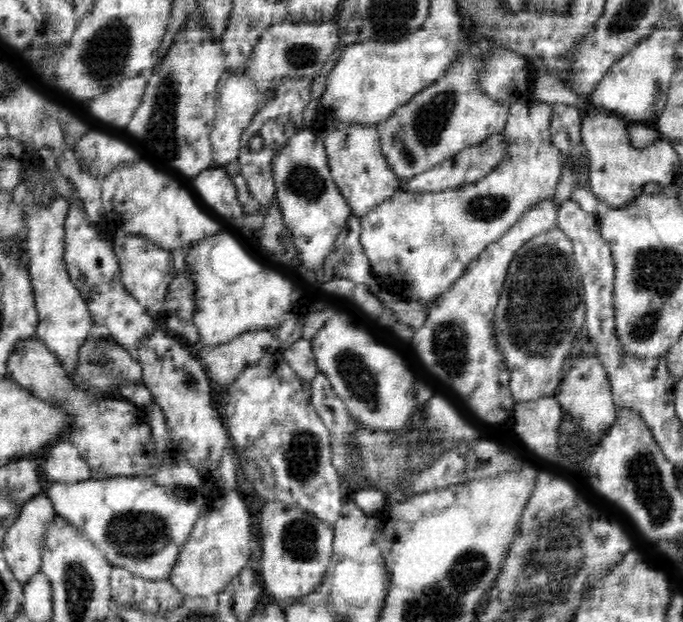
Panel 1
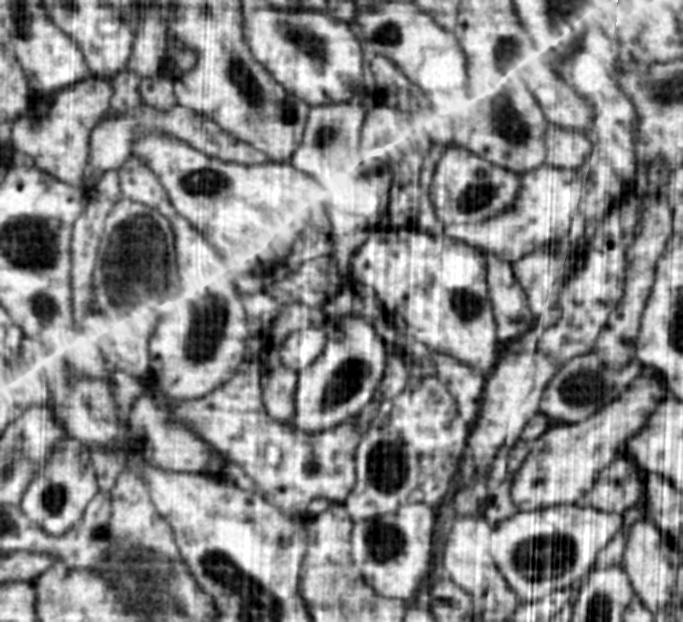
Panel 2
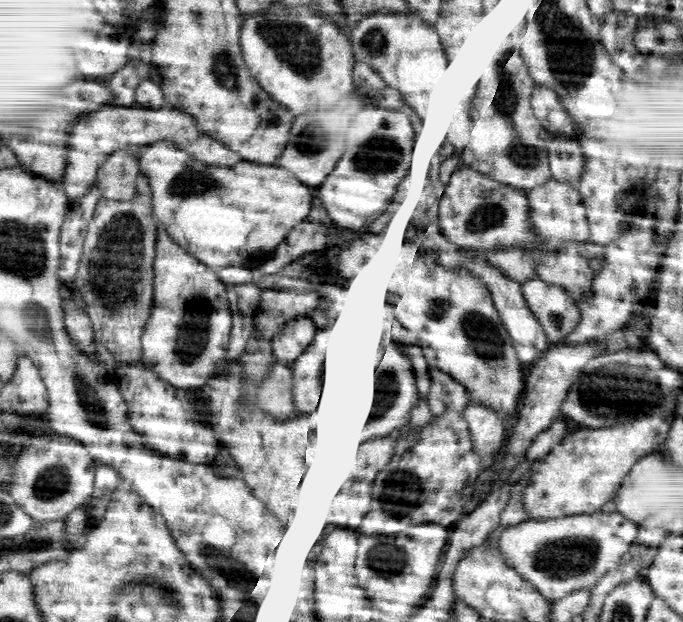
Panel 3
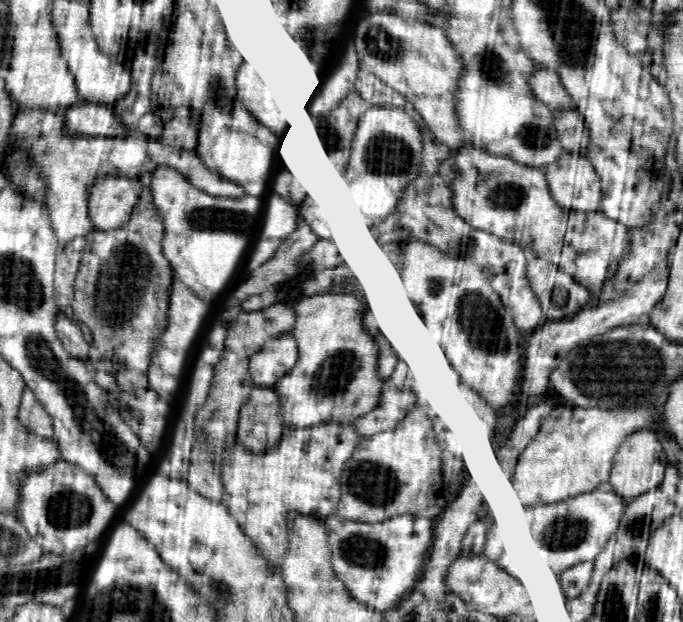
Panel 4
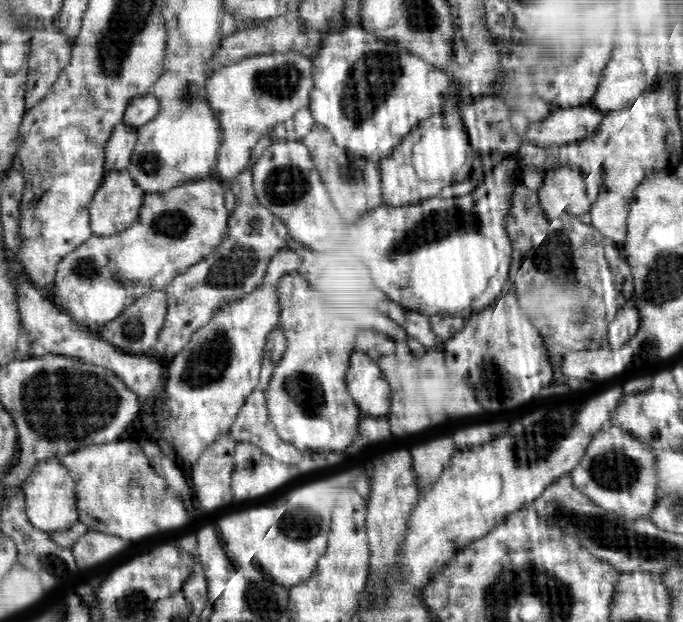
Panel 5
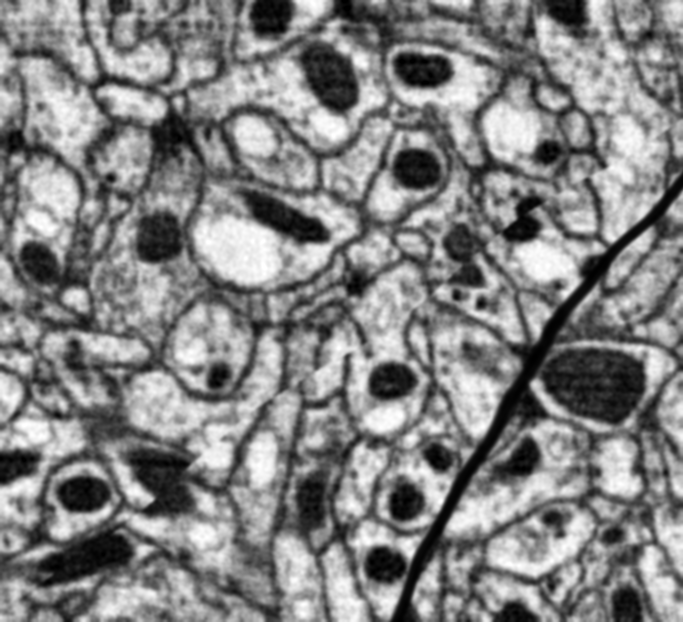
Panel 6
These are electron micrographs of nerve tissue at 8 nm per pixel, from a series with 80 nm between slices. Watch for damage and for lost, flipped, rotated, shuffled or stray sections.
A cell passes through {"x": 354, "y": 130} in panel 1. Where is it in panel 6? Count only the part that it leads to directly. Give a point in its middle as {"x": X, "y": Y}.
{"x": 345, "y": 174}

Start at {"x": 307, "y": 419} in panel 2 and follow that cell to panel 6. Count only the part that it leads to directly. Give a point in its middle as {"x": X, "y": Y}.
{"x": 385, "y": 389}

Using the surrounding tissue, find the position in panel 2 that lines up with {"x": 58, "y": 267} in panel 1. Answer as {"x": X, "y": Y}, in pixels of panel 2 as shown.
{"x": 622, "y": 292}

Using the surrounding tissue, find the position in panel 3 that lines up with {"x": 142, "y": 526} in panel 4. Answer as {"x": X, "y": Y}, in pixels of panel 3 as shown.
{"x": 162, "y": 512}

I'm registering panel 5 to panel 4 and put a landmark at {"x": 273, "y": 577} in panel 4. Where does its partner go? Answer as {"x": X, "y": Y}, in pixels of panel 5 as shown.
{"x": 381, "y": 553}

